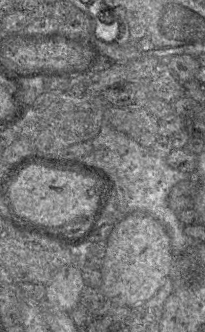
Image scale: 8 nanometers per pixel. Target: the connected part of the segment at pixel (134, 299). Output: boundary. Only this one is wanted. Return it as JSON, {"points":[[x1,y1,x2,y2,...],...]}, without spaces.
{"points":[[143,212,122,216,106,241,100,290,107,301,135,307,157,293,170,276,172,262,170,236,158,220]]}

